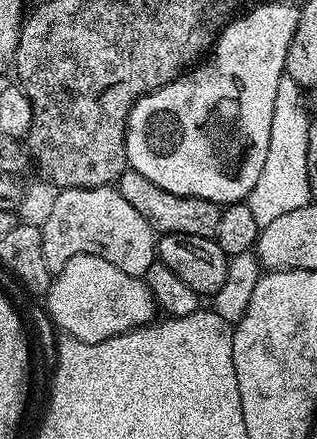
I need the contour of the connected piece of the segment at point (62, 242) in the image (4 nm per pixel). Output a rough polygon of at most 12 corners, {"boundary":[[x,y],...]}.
{"boundary":[[118,188],[59,189],[41,221],[54,275],[73,255],[143,277],[157,234]]}

